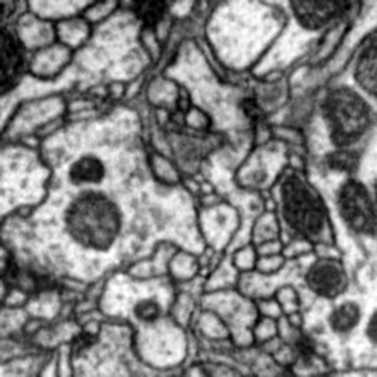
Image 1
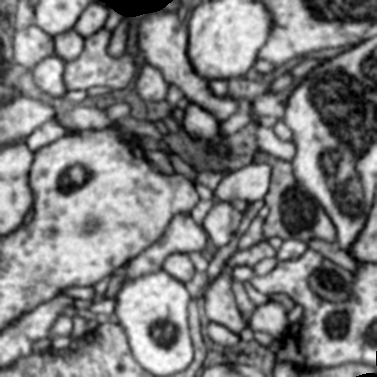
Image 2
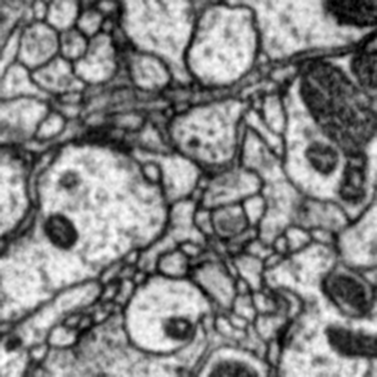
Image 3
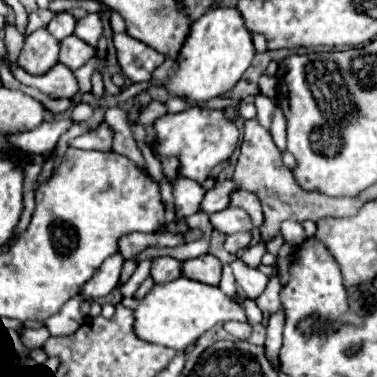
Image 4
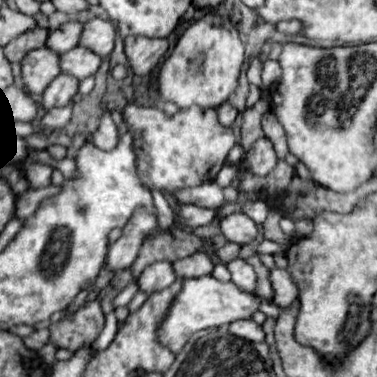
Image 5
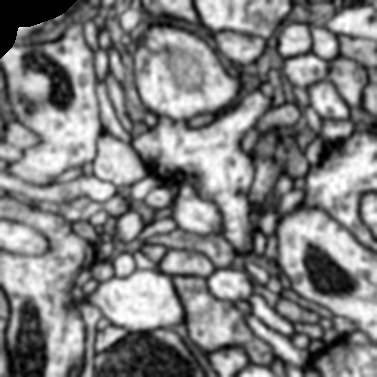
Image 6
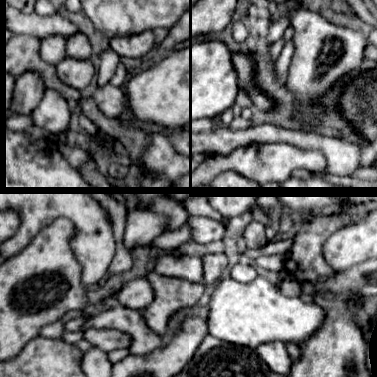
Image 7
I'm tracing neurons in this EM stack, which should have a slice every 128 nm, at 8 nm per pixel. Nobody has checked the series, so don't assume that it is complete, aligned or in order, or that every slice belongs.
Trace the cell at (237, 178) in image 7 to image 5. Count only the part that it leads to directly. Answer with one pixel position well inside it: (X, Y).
(210, 195)

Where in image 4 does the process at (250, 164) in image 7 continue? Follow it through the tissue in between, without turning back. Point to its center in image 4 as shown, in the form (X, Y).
(345, 110)

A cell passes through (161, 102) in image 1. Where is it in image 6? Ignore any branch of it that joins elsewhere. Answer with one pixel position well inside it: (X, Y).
(240, 50)

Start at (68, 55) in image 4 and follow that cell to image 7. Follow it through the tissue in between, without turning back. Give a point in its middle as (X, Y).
(76, 74)

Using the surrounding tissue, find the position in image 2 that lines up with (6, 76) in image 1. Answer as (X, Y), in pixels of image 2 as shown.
(6, 80)

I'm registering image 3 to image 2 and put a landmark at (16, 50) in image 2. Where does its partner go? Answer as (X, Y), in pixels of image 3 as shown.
(23, 43)

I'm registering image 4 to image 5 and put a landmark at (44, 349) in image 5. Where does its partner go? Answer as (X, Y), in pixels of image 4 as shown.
(49, 343)

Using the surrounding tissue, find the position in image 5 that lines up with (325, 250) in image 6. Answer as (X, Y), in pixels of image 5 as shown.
(42, 252)

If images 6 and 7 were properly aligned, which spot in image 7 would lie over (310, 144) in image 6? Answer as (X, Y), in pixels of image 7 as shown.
(74, 143)

